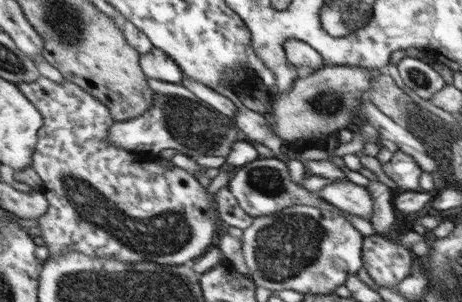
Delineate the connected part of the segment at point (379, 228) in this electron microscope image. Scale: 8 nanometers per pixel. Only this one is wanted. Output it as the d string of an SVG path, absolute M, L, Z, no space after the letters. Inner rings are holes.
M370 182L367 186L368 193L373 202L373 213L370 222L373 224L376 233L385 236L394 224L394 209L392 203L392 190L382 182Z

